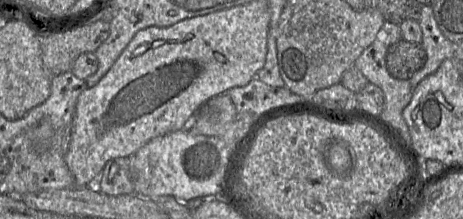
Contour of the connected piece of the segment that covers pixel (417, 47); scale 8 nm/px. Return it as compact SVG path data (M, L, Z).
M403 38L391 45L386 54L390 75L399 80L409 80L426 63L426 52L421 44Z

